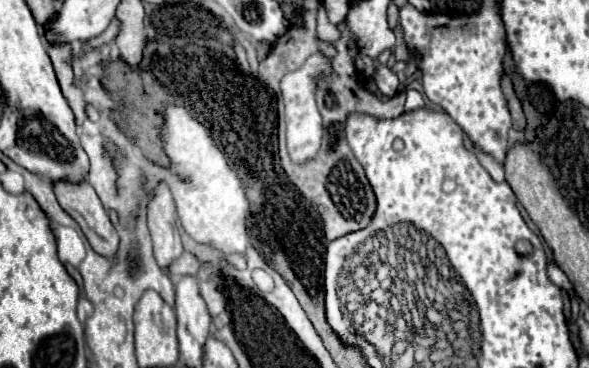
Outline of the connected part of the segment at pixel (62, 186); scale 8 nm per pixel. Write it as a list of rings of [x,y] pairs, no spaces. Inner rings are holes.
[[[65,181],[55,183],[53,189],[59,205],[79,223],[93,251],[107,259],[113,259],[119,249],[119,235],[95,189],[89,183],[71,185]]]

